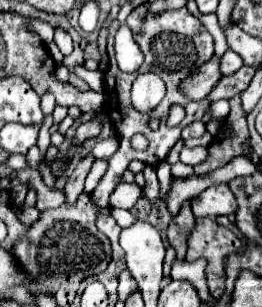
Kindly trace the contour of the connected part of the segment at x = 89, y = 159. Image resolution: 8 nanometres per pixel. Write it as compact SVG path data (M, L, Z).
M92 153L84 155L82 161L78 163L78 167L74 169L74 173L68 177L68 183L66 183L66 189L64 189L66 197L68 197L68 203L74 203L76 197L84 191L84 179L86 179L86 175L88 175L94 161L96 161L96 157Z

